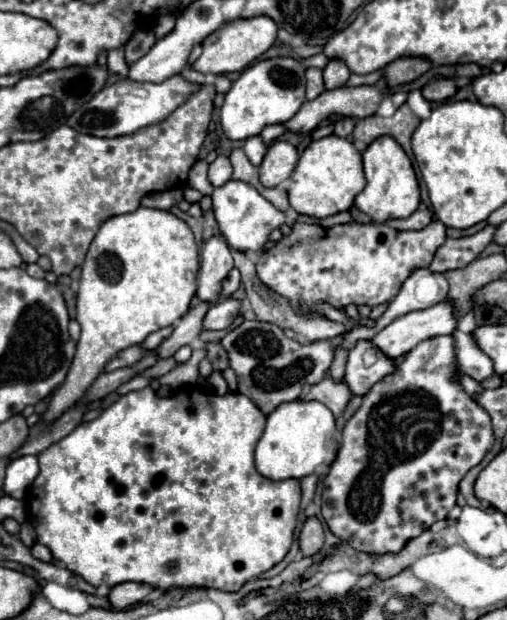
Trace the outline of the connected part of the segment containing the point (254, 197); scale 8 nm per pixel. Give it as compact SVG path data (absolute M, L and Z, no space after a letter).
M229 180L227 184L223 184L219 188L213 188L211 198L213 198L213 212L215 212L217 224L221 228L221 234L225 236L229 246L233 250L239 250L239 252L259 254L265 248L265 244L269 242L269 234L275 228L279 228L281 224L309 222L309 224L317 224L317 226L323 226L323 228L331 228L335 224L351 222L349 212L339 212L339 214L327 216L327 218L307 218L307 216L301 216L301 214L295 214L295 212L285 214L285 212L277 210L269 200L265 200L251 184L245 184L245 182L239 182L239 180Z

